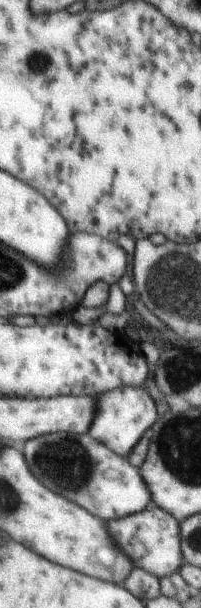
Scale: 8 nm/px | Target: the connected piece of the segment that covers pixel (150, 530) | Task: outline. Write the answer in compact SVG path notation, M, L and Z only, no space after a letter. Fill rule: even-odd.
M149 503L143 510L125 515L123 518L114 518L106 521L106 531L112 541L124 555L132 562L132 566L143 569L158 579L177 573L182 564L185 564L180 546L179 521L158 506Z

